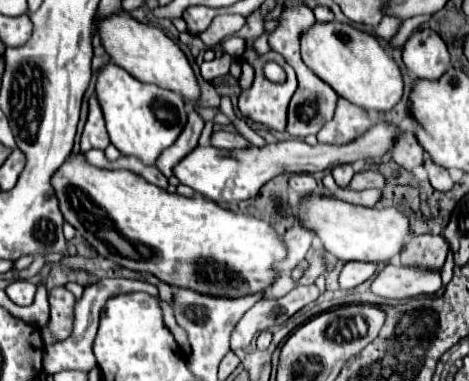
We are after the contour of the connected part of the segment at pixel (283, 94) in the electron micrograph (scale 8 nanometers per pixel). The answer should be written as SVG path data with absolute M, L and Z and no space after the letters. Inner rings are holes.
M246 51L246 53L244 53L244 57L246 57L246 59L250 61L250 65L254 67L256 77L254 77L252 87L250 87L250 89L246 89L246 91L242 91L242 95L240 95L240 99L238 99L238 109L240 109L240 113L242 113L244 117L248 117L248 119L256 121L256 123L266 125L268 129L274 129L274 131L280 132L285 131L287 125L288 106L298 85L294 69L284 61L284 57L282 57L282 55L278 55L278 53L274 53L274 51L272 51L272 53L262 55L262 57L258 57L258 55L256 55L256 51ZM268 61L278 63L278 65L286 71L286 81L284 81L284 83L270 83L270 81L266 79L266 75L264 75L264 65L266 65Z

